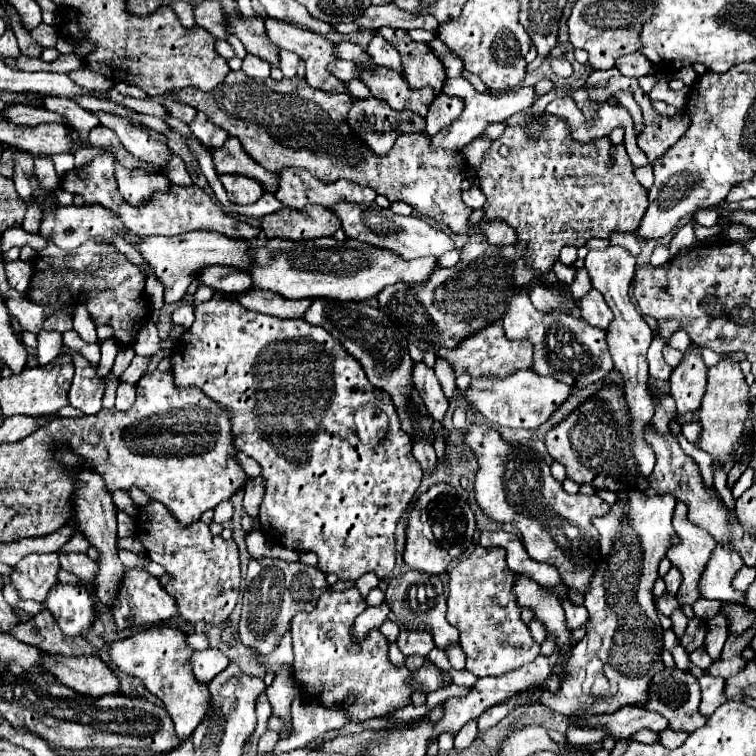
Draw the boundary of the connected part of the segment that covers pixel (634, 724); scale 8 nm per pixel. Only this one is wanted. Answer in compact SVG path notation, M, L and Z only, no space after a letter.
M625 706L615 714L595 716L589 720L589 724L603 726L615 738L631 738L641 728L649 728L653 732L663 732L669 728L667 718L641 706Z

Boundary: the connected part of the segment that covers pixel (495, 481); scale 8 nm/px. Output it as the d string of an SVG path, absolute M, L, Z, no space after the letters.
M487 422L469 424L463 442L475 454L479 464L473 488L475 500L485 516L501 524L517 526L523 534L529 556L557 568L563 584L583 594L599 562L599 542L591 518L607 514L609 504L595 494L567 494L551 476L549 464L537 450L525 444L507 442L501 432Z

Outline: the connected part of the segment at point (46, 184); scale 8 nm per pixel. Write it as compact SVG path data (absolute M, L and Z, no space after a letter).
M35 158L33 166L35 166L35 178L37 178L39 186L43 186L43 190L51 192L51 190L59 188L59 178L57 178L51 158Z

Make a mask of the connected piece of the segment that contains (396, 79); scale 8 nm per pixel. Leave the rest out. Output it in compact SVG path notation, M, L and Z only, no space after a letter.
M369 62L357 64L357 66L363 70L373 66L371 72L361 74L361 80L365 80L365 84L369 86L369 90L375 98L389 102L389 106L395 110L413 110L419 116L427 116L427 110L437 96L435 90L431 90L431 88L411 90L411 86L407 86L405 78L401 78L397 72L369 64Z

